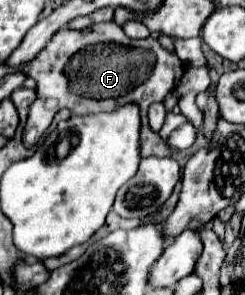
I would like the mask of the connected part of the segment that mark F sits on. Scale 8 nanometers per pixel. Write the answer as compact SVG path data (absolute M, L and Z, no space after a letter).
M97 23L87 29L59 29L51 43L35 57L35 63L19 67L37 81L37 98L29 108L27 127L23 131L23 145L35 147L41 135L51 125L55 113L63 107L75 115L89 115L99 111L113 111L123 103L139 103L143 123L143 157L171 157L171 151L149 127L147 109L151 103L163 101L183 79L185 63L167 51L157 39L129 39L117 23Z

